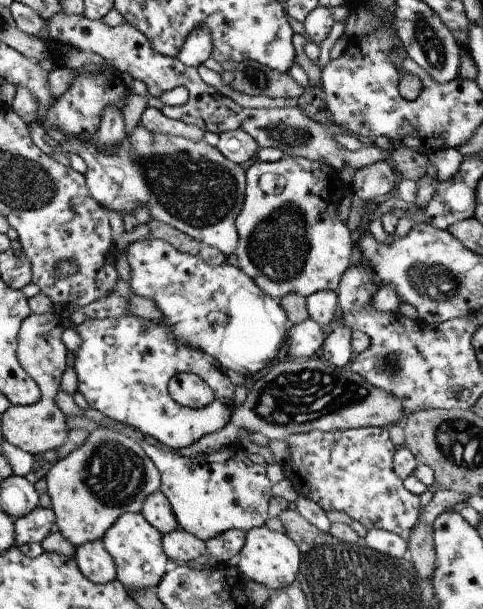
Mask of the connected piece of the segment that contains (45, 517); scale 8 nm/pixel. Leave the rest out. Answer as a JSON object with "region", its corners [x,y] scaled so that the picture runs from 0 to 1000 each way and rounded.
{"region":[[[72,834],[62,844],[35,852],[35,898],[75,890],[87,893],[116,865],[108,834]]]}

